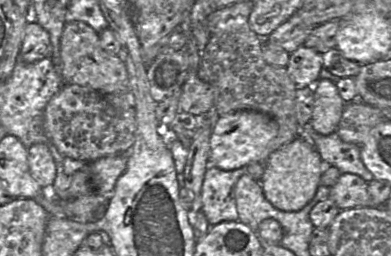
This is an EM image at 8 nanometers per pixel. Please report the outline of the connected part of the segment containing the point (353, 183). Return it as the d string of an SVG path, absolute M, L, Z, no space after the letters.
M343 173L331 186L329 198L340 210L357 207L373 207L373 202L367 191L368 183L352 173Z

